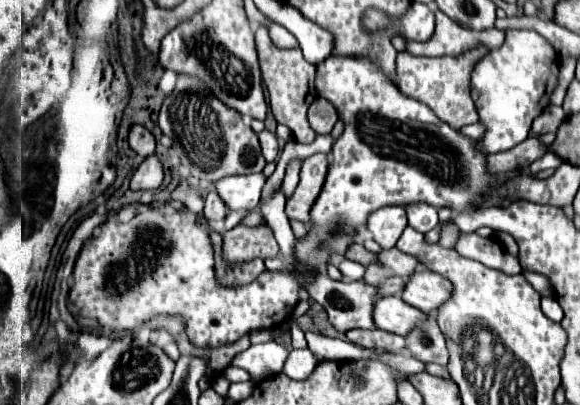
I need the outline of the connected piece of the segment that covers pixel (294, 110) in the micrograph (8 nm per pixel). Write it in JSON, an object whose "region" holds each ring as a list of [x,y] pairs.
{"region":[[[259,27],[255,33],[257,43],[257,55],[259,65],[263,73],[263,83],[267,85],[267,91],[271,95],[271,113],[275,115],[277,123],[287,125],[293,131],[293,139],[299,143],[311,143],[317,135],[307,123],[307,109],[315,101],[317,91],[313,87],[315,81],[315,65],[307,63],[301,55],[301,49],[279,49],[273,45],[273,41],[267,35],[265,27]]]}

